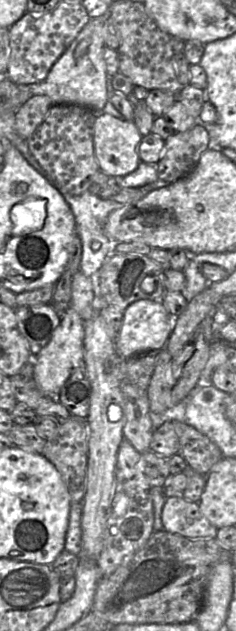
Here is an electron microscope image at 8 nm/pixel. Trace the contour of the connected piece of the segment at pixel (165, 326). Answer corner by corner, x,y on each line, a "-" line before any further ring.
160,300
135,301
123,311
122,325
114,339
116,352
122,357
157,352
167,344
172,329
173,318

